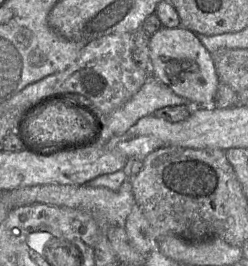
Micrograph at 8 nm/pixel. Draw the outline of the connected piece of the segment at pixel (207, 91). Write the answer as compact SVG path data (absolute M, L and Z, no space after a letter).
M162 27L151 35L149 56L153 66L151 78L165 84L195 108L214 108L219 78L212 54L201 44L194 33L184 27Z

